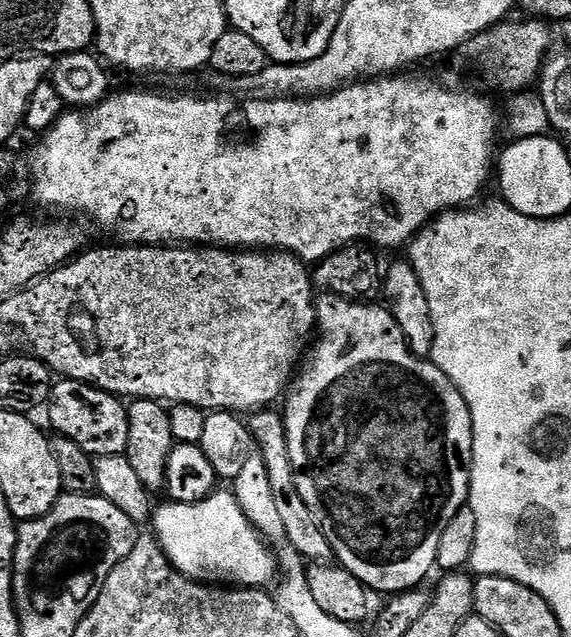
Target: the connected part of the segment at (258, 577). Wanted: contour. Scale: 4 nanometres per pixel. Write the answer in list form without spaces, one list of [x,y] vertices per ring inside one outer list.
[[[214,492],[202,502],[170,501],[169,506],[158,505],[151,518],[151,527],[153,526],[154,530],[152,533],[156,541],[161,543],[166,556],[169,557],[169,563],[186,578],[202,584],[232,584],[237,588],[268,587],[268,582],[276,576],[277,570],[279,574],[278,559],[275,554],[273,558],[274,551],[247,520],[243,508],[239,508],[237,499],[232,493],[221,493]]]

